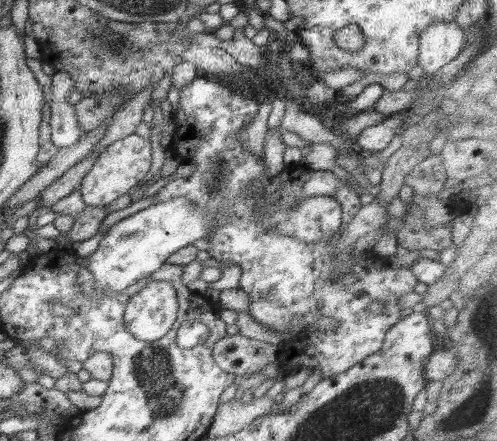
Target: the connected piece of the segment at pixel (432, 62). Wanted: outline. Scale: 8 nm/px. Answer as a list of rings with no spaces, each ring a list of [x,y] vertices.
[[[447,20],[432,24],[420,34],[418,65],[423,68],[421,81],[424,84],[457,58],[464,48],[467,33],[455,20]]]

